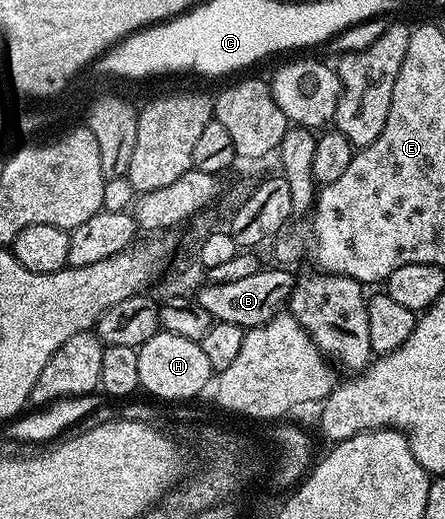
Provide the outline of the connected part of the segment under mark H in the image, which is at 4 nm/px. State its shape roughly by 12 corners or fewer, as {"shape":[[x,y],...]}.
{"shape":[[166,331],[138,350],[138,382],[192,400],[214,373],[198,340]]}

